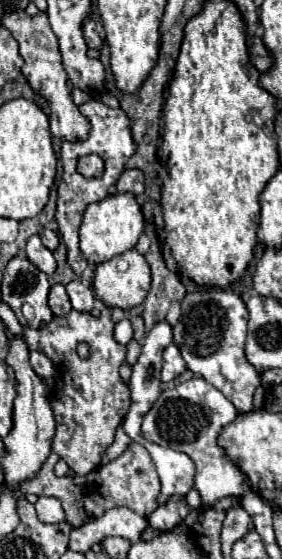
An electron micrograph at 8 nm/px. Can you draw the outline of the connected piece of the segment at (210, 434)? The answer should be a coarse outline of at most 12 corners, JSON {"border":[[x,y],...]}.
{"border":[[195,376],[163,390],[147,440],[195,462],[203,506],[251,486],[217,442],[239,410]]}

